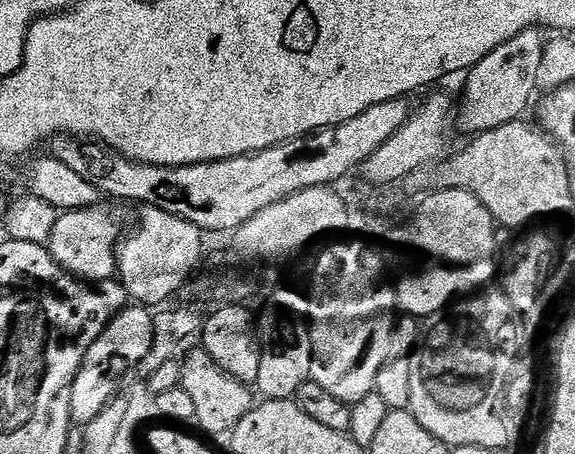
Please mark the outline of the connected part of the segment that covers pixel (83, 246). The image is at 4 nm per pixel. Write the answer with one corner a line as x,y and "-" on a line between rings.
104,204
84,206
82,210
58,213
55,228
51,228
47,249
69,274
96,284
108,282
117,274
117,243
122,237
123,229
117,223
116,216

